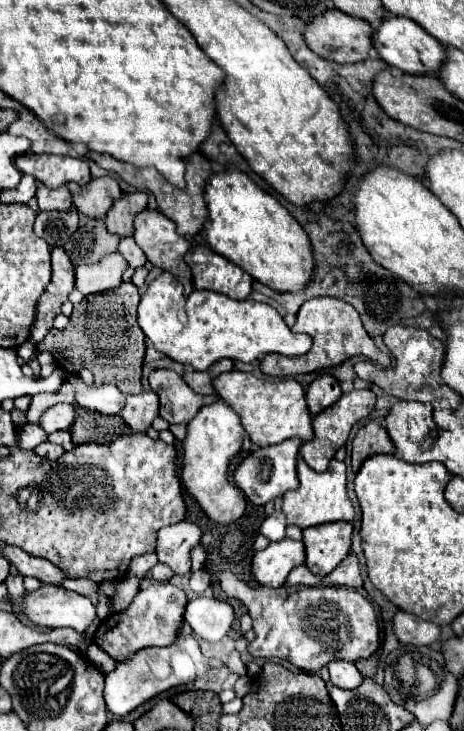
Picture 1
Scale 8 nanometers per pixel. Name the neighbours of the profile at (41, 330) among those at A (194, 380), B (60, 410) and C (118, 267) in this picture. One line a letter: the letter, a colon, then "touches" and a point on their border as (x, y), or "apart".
A: apart
B: apart
C: touches (74, 276)

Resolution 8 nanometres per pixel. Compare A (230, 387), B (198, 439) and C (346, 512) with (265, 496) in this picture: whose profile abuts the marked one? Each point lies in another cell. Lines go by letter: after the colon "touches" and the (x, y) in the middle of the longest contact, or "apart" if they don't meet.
A: touches (280, 442)
B: touches (241, 491)
C: touches (297, 478)

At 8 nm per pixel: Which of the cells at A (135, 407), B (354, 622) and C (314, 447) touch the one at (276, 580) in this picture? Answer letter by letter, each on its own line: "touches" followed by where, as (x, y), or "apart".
A: apart
B: touches (284, 581)
C: apart

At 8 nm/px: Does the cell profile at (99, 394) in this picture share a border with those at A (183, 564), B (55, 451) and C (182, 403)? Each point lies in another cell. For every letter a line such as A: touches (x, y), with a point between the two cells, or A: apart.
A: apart
B: apart
C: apart

